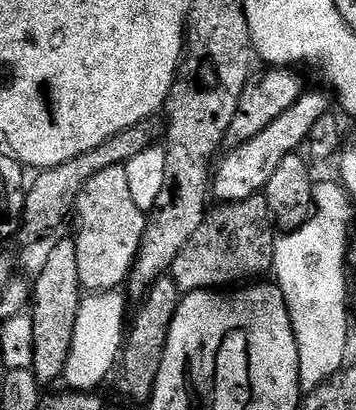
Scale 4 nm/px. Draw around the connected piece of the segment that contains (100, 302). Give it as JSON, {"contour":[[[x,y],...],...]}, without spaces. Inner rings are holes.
{"contour":[[[97,291],[82,296],[79,315],[75,319],[75,333],[71,339],[71,351],[67,355],[67,367],[63,374],[68,388],[73,391],[93,391],[104,383],[113,365],[118,364],[123,352],[127,332],[125,297],[121,291]]]}

